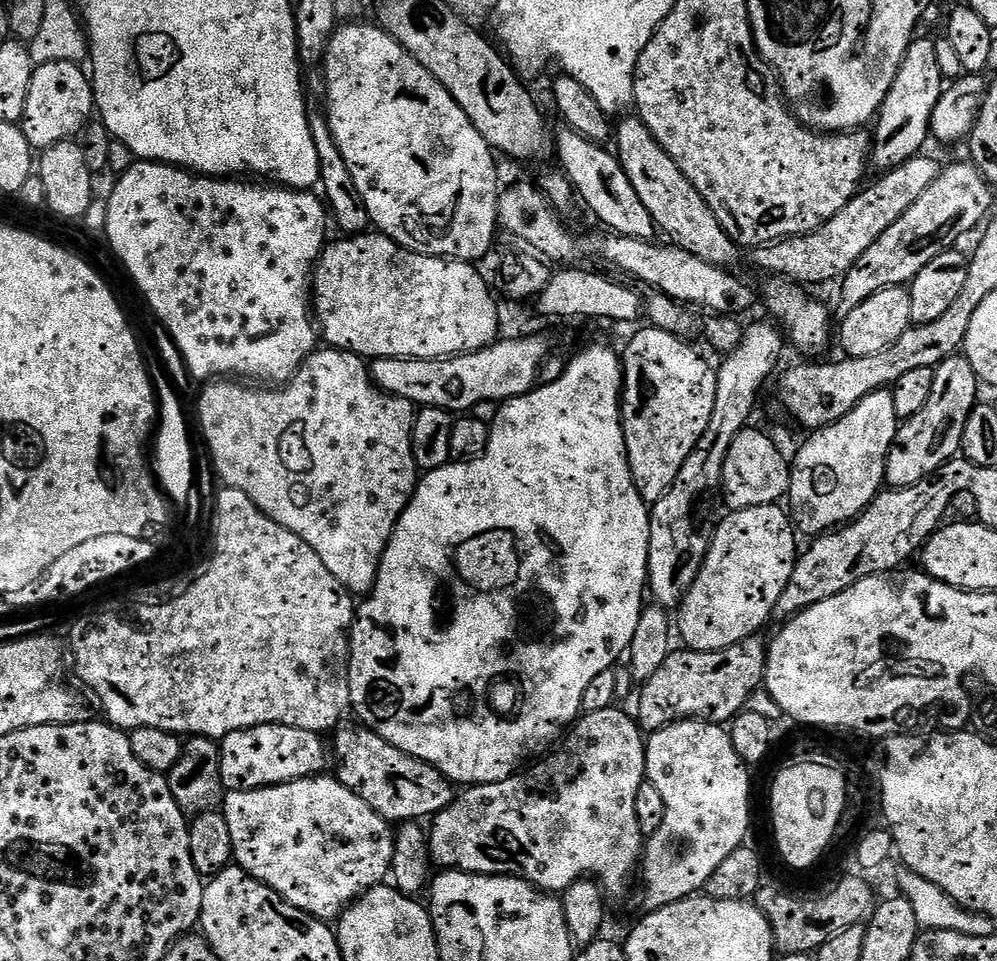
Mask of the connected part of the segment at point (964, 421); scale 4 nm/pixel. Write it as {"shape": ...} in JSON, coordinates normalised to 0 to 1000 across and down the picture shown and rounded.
{"shape":[[[961,370],[951,380],[951,395],[943,409],[938,411],[930,424],[915,439],[900,448],[898,470],[958,470],[964,469],[965,458],[971,443],[975,426],[980,424],[983,394],[975,378],[968,370]]]}

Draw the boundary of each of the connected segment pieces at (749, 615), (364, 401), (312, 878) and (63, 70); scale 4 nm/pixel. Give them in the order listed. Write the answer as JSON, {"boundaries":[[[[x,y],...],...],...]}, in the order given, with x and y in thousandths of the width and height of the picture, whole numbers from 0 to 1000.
{"boundaries":[[[[738,531],[727,536],[718,546],[718,559],[710,573],[710,581],[690,621],[680,634],[680,662],[687,666],[696,678],[723,678],[726,674],[736,674],[738,669],[749,667],[769,646],[773,646],[774,636],[780,630],[780,622],[788,614],[796,597],[800,571],[798,572],[799,550],[789,532],[778,531]]],[[[332,360],[324,362],[314,366],[301,382],[301,386],[284,402],[252,404],[249,401],[252,399],[238,398],[233,393],[217,393],[206,399],[209,401],[201,408],[201,445],[205,448],[209,470],[213,473],[214,481],[217,482],[217,491],[225,498],[224,503],[228,507],[238,508],[251,514],[273,540],[304,559],[306,564],[320,575],[323,585],[327,585],[331,595],[349,609],[350,616],[369,618],[377,610],[377,599],[381,596],[381,584],[385,581],[389,565],[393,563],[393,558],[397,554],[397,545],[408,531],[409,523],[413,521],[413,515],[417,513],[417,505],[423,495],[423,491],[417,488],[416,439],[419,425],[412,416],[395,412],[392,408],[378,404],[366,371]]],[[[322,805],[319,807],[308,807],[302,812],[292,812],[286,816],[276,816],[270,820],[250,820],[248,822],[233,822],[225,829],[223,838],[223,851],[229,856],[231,864],[235,895],[240,902],[244,903],[250,912],[256,916],[262,916],[267,922],[271,922],[287,939],[291,939],[295,944],[309,949],[312,953],[326,959],[333,959],[338,956],[350,943],[357,941],[359,937],[372,924],[380,924],[386,919],[385,916],[393,906],[393,894],[397,889],[397,871],[394,858],[371,835],[367,835],[358,824],[351,822],[336,806]]],[[[70,63],[35,68],[22,124],[24,138],[33,155],[43,156],[61,150],[63,146],[76,144],[87,131],[88,124],[94,121],[96,98],[89,76],[82,72],[79,66]]]]}

